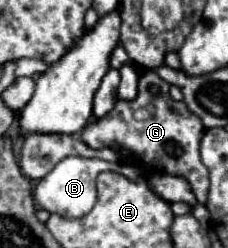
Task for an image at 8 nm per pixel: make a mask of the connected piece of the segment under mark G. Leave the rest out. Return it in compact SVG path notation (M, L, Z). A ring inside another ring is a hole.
M153 69L143 71L139 75L137 97L131 101L117 99L111 115L101 117L95 123L87 125L81 133L81 139L93 149L103 149L103 147L129 149L139 161L145 163L147 169L187 179L191 191L197 197L197 203L205 205L209 191L209 171L199 159L199 141L201 135L205 133L205 127L201 119L195 113L191 113L183 101L173 101L167 93L169 93L169 83L159 79L157 71ZM149 85L159 85L161 91L165 93L165 99L159 101L159 97L153 97L149 93Z

